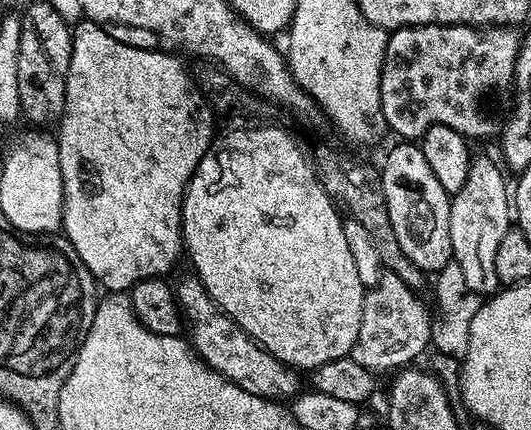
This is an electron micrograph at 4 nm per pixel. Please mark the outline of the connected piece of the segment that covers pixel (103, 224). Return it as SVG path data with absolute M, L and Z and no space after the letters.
M91 20L81 21L81 26L78 25L72 31L72 55L70 56L70 72L68 73L68 79L66 80L66 104L64 105L64 114L61 116L58 123L58 141L60 147L58 148L58 156L60 157L60 167L62 168L62 184L64 185L64 216L62 219L62 234L65 234L67 245L74 248L74 252L78 252L78 256L82 260L82 264L86 264L86 268L92 273L93 278L96 279L97 283L101 287L105 286L105 291L108 292L128 292L131 291L132 287L137 286L142 280L147 278L164 278L168 276L168 273L176 266L176 261L182 258L185 253L184 249L184 229L182 228L182 204L184 203L184 193L186 188L190 184L190 180L194 176L194 172L198 168L198 164L202 160L204 153L212 147L214 141L214 135L217 133L216 122L218 123L217 115L214 113L212 103L206 97L203 90L200 89L193 71L187 70L184 67L184 62L172 52L165 52L163 49L160 50L143 50L140 46L127 46L124 42L119 42L112 34L107 34L105 27L101 23L94 22Z

